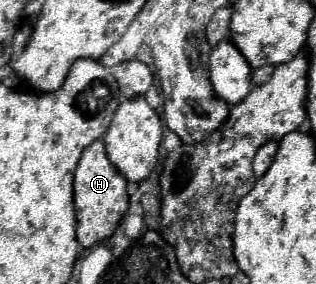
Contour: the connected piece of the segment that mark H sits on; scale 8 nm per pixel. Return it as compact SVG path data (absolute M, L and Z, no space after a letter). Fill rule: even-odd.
M97 140L93 142L81 156L75 178L73 178L73 210L77 218L77 240L81 246L89 248L95 246L97 242L113 236L119 218L127 212L129 202L125 194L125 184L127 180L113 168L113 164L107 160L103 142Z

